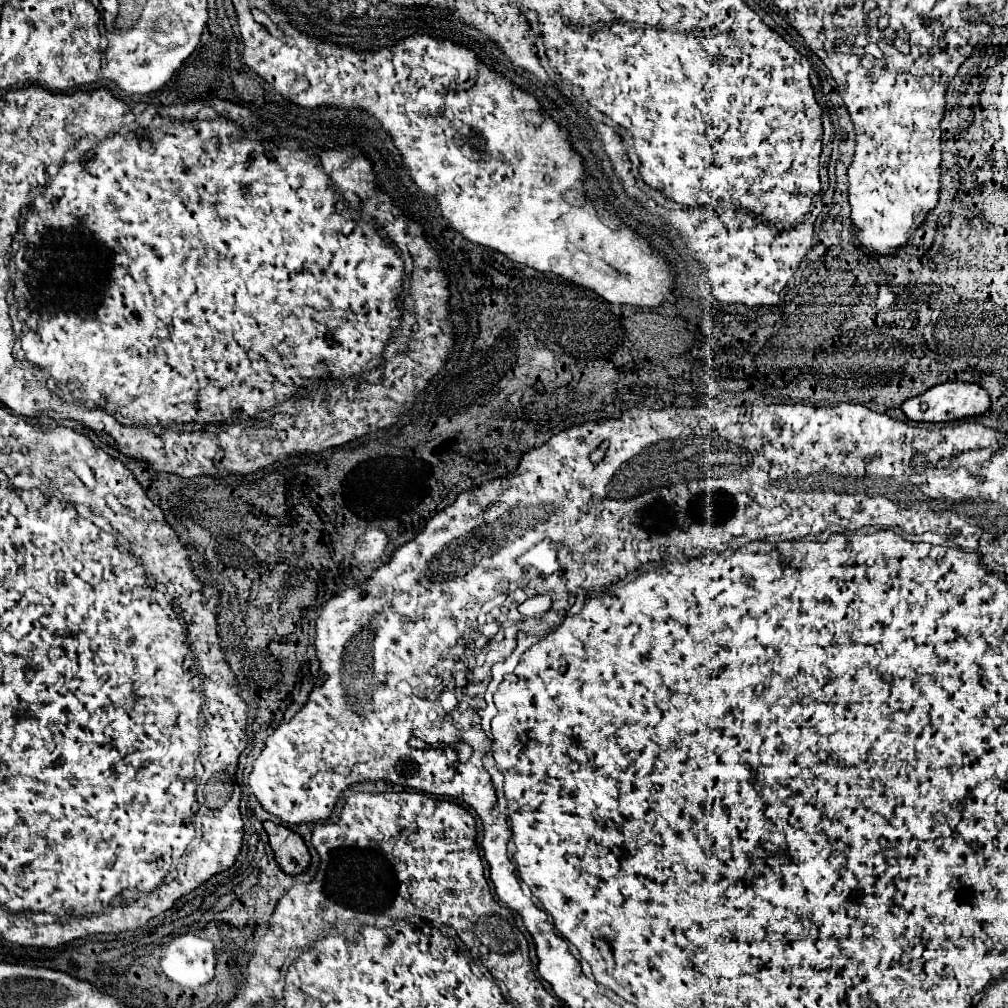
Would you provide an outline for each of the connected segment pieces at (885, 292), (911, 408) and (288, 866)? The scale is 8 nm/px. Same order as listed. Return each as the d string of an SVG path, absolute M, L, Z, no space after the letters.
M882 280L882 284L880 284L880 292L878 292L878 300L876 300L876 308L878 310L882 310L882 308L890 308L890 306L894 306L894 294L886 288L886 280Z
M944 382L944 384L928 388L924 394L918 394L916 398L908 398L900 408L914 422L956 422L968 416L984 414L990 408L990 398L986 390L978 384Z
M266 820L264 830L270 838L270 846L274 850L278 866L286 874L304 872L306 866L310 864L310 854L308 854L308 848L306 848L304 840L296 832L292 832L290 828L286 828L278 822Z

